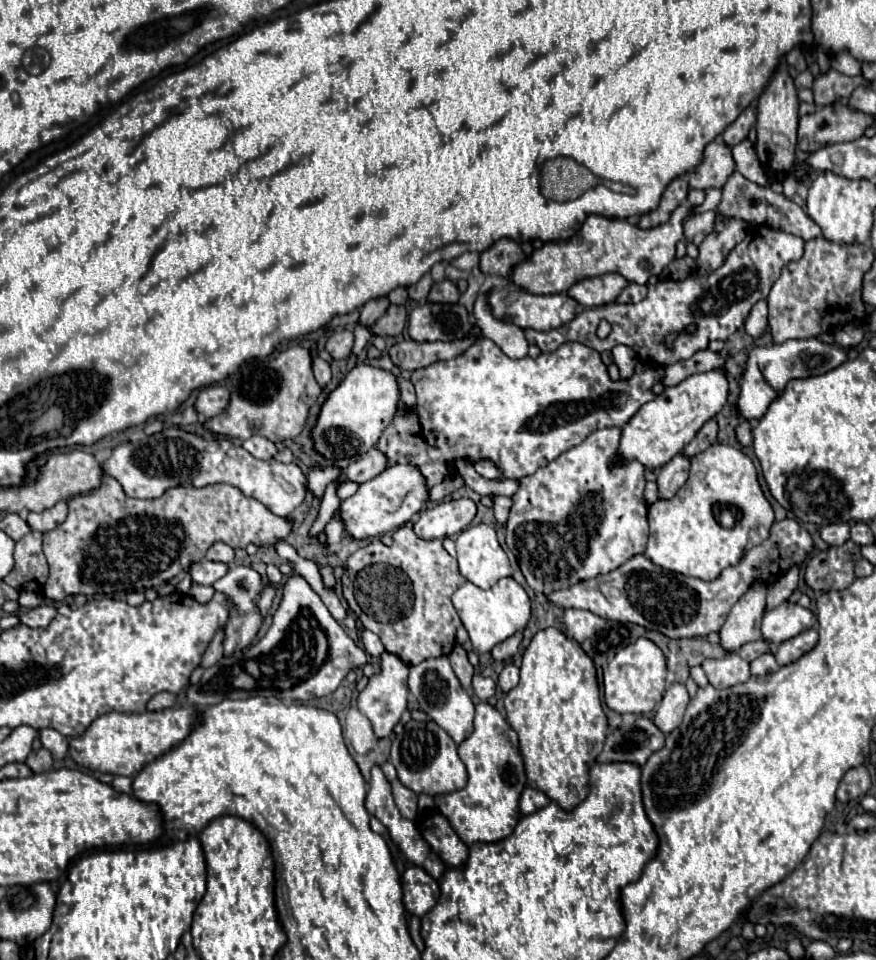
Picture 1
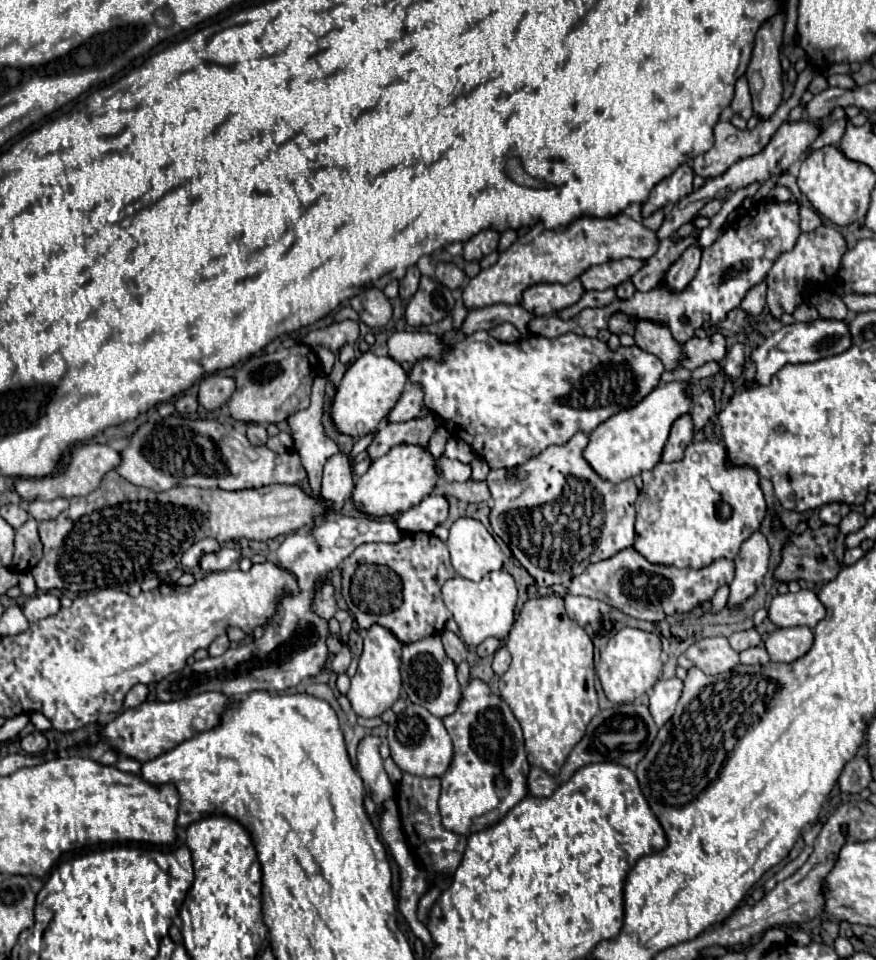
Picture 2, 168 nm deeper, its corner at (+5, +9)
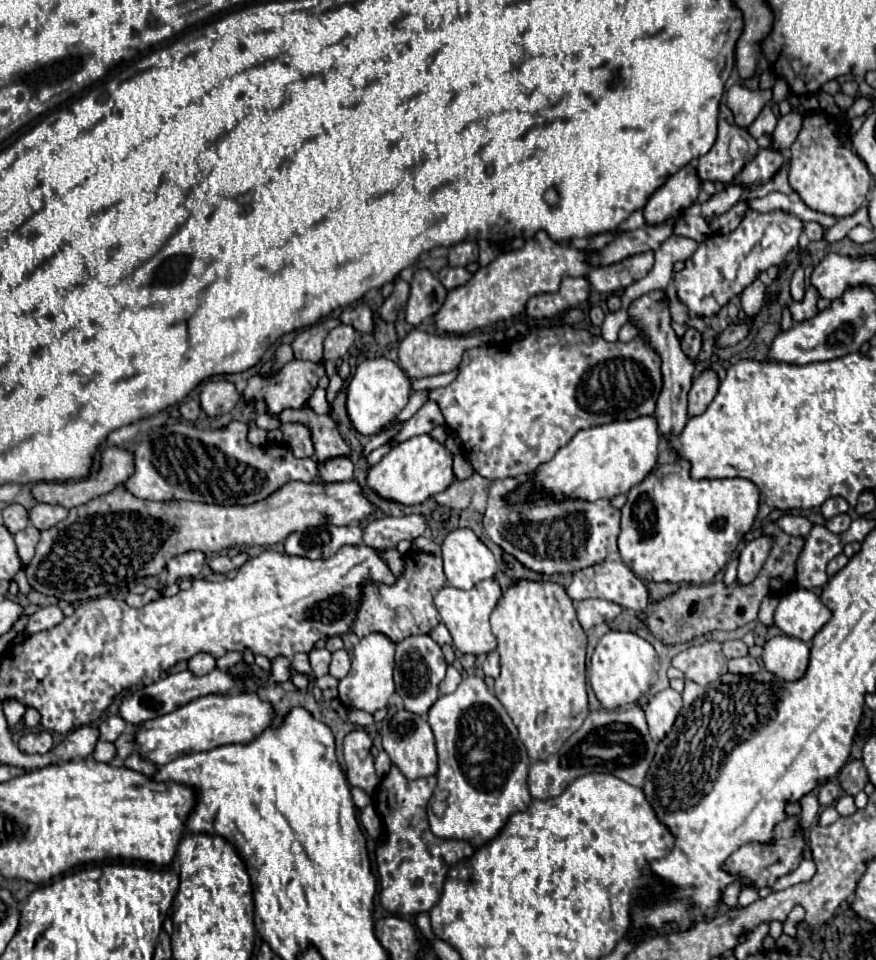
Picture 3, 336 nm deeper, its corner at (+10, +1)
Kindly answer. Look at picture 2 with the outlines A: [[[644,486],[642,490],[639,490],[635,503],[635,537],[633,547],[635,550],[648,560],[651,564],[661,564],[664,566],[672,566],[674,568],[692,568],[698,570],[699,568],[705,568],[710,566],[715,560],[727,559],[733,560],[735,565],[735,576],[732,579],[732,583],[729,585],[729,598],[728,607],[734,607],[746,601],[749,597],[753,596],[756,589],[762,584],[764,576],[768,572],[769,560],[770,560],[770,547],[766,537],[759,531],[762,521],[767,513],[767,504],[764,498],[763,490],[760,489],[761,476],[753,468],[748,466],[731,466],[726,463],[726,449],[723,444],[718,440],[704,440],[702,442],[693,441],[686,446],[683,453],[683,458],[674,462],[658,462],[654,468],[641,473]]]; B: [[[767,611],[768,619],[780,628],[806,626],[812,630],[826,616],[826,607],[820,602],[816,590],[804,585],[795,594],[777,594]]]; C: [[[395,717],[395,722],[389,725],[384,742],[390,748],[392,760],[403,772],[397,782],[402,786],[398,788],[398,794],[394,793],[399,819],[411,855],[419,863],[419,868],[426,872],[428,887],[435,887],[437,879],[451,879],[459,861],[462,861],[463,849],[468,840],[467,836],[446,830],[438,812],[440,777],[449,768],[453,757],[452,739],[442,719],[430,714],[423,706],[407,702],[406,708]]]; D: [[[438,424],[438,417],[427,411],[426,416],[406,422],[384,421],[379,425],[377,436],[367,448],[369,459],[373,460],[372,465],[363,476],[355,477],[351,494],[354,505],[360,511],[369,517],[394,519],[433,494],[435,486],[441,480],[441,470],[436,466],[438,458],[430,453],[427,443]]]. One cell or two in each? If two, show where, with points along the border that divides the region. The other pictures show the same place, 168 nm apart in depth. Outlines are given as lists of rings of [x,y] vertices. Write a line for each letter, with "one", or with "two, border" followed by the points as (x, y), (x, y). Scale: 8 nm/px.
A: two, border (758, 531), (754, 531), (739, 546), (739, 550), (733, 560)
B: one
C: two, border (403, 772), (407, 771), (415, 775), (428, 777), (435, 775), (439, 777)
D: two, border (426, 445), (407, 442), (398, 443), (373, 461)

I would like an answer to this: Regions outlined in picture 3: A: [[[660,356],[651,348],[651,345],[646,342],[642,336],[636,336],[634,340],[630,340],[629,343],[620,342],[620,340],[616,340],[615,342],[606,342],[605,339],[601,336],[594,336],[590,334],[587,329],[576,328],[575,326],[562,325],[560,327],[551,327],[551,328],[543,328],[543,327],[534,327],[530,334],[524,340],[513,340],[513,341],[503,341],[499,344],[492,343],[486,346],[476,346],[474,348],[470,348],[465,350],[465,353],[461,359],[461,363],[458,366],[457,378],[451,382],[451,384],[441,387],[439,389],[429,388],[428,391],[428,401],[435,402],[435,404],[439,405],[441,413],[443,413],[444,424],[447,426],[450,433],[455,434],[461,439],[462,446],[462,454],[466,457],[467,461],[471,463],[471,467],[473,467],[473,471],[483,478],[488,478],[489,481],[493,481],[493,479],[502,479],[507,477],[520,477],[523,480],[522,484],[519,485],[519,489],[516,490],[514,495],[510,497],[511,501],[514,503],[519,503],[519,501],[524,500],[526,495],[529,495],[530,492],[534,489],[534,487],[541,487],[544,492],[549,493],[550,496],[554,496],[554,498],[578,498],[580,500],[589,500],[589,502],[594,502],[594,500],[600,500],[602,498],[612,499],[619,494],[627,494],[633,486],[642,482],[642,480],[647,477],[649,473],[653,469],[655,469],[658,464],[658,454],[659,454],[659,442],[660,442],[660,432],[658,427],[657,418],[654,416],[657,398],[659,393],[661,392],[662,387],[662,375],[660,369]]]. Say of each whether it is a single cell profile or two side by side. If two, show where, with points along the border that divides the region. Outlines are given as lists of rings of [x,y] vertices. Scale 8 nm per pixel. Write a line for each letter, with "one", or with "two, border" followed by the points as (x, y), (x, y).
A: two, border (653, 415), (638, 415), (581, 429), (550, 459), (524, 478)

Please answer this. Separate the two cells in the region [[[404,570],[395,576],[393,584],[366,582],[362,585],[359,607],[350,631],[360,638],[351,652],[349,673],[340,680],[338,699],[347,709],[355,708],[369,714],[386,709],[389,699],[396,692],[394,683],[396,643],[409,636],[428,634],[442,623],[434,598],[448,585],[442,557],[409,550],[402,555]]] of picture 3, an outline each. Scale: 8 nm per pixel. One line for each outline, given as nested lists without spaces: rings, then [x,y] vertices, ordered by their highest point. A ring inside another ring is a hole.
[[[409,550],[402,555],[404,570],[395,576],[393,584],[366,582],[362,585],[359,607],[350,631],[363,638],[372,633],[380,633],[393,643],[399,643],[409,636],[428,634],[442,623],[434,598],[437,592],[448,585],[444,573],[442,557],[426,554],[421,550]]]
[[[380,633],[363,636],[351,652],[352,662],[349,673],[340,680],[338,699],[347,709],[355,708],[369,714],[386,709],[389,699],[396,692],[394,683],[396,643]]]

